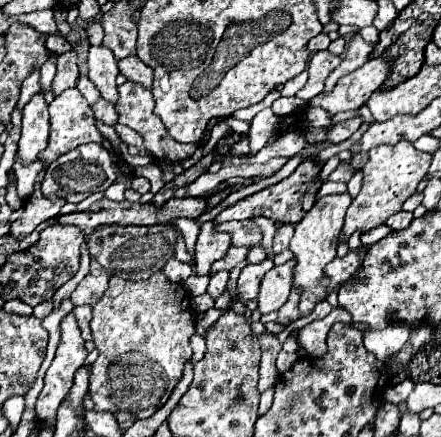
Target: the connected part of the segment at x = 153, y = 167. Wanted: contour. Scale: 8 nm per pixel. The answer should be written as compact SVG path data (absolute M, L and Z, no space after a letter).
M151 162L147 166L141 166L141 168L135 168L135 176L143 176L151 182L150 191L156 194L161 188L163 188L163 180L161 180L161 168L157 162Z

